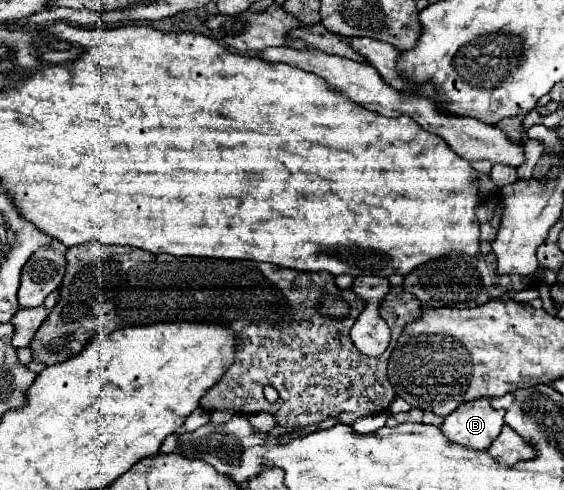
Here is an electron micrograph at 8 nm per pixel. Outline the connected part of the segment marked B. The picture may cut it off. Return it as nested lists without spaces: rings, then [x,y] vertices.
[[[487,397],[459,405],[445,417],[441,431],[453,443],[471,449],[489,449],[503,427],[503,409],[493,409]]]

